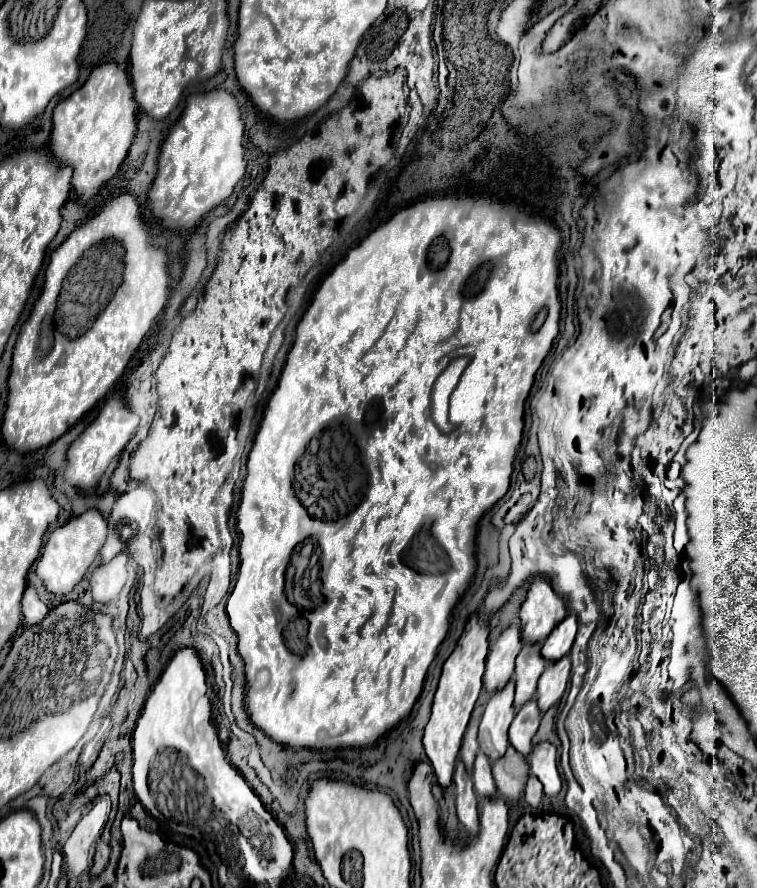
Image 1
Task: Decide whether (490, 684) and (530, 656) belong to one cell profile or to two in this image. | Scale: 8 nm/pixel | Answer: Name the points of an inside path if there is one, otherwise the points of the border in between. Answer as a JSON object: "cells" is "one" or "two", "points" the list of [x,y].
{"cells":"two","points":[[513,677],[513,673],[515,673],[516,658],[518,657],[518,654],[522,651],[522,648],[524,647],[525,643]]}

